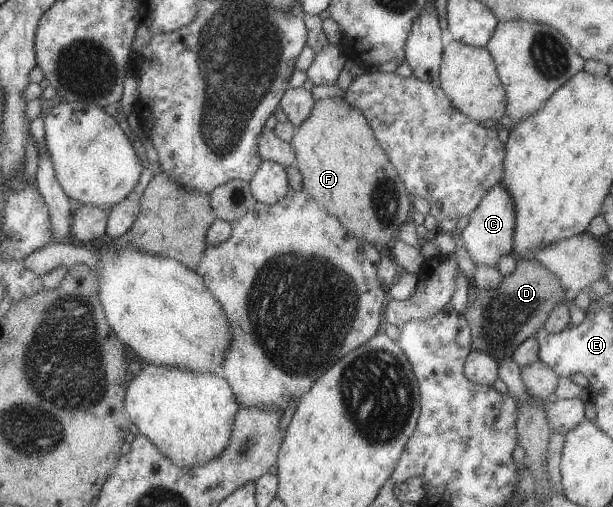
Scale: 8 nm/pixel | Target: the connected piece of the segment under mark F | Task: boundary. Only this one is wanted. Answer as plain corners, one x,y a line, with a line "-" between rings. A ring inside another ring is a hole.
342,97
315,100
310,116
297,126
291,145
296,153
295,166
303,176
303,186
308,194
331,215
336,216
347,232
361,243
370,243
383,252
390,252
393,242
411,225
413,198
402,186
400,176
380,148
362,112
350,106

